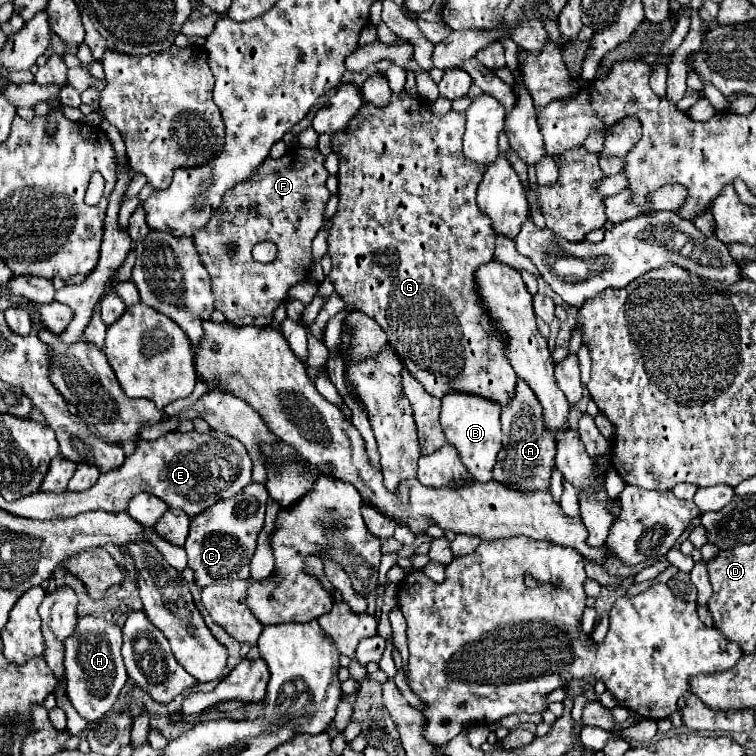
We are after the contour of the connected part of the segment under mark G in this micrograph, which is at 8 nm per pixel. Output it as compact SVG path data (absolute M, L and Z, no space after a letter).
M408 91L392 93L390 103L386 107L376 107L368 103L362 97L362 109L352 117L350 125L346 125L344 131L332 135L332 151L340 157L340 171L338 171L338 211L332 217L332 227L328 229L328 255L332 259L332 271L330 279L334 281L336 293L346 301L346 305L352 305L366 313L368 317L374 317L382 329L386 329L388 341L402 357L406 369L410 369L410 375L418 379L424 389L434 397L444 397L446 393L460 391L460 393L474 393L492 401L498 401L500 405L506 405L508 399L514 395L516 387L516 373L502 351L502 341L494 333L494 325L486 311L482 309L482 303L478 299L478 291L474 287L474 273L486 260L492 260L494 255L494 229L490 217L486 217L476 203L476 189L482 181L482 173L486 173L486 165L478 165L474 161L468 161L462 157L462 135L464 135L464 115L450 111L444 117L432 115L428 101L422 97L412 97Z

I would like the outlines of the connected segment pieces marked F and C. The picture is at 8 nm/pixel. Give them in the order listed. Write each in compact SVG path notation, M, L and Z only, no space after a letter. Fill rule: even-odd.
M296 147L280 159L268 157L256 171L256 175L230 189L222 197L222 205L212 213L208 225L194 233L194 247L212 277L212 291L216 297L216 309L222 311L228 323L236 327L254 325L266 327L272 323L274 309L286 299L288 289L310 277L312 265L312 239L324 223L324 205L330 199L326 189L328 171L324 167L324 155L318 149ZM260 241L272 241L278 247L276 259L270 263L256 263L252 259L252 247ZM236 243L236 253L228 255L228 245Z
M250 483L236 497L218 501L198 517L192 517L184 549L188 553L188 567L194 571L194 583L198 589L208 585L226 585L250 575L250 559L256 551L258 533L264 527L266 501L266 487Z

